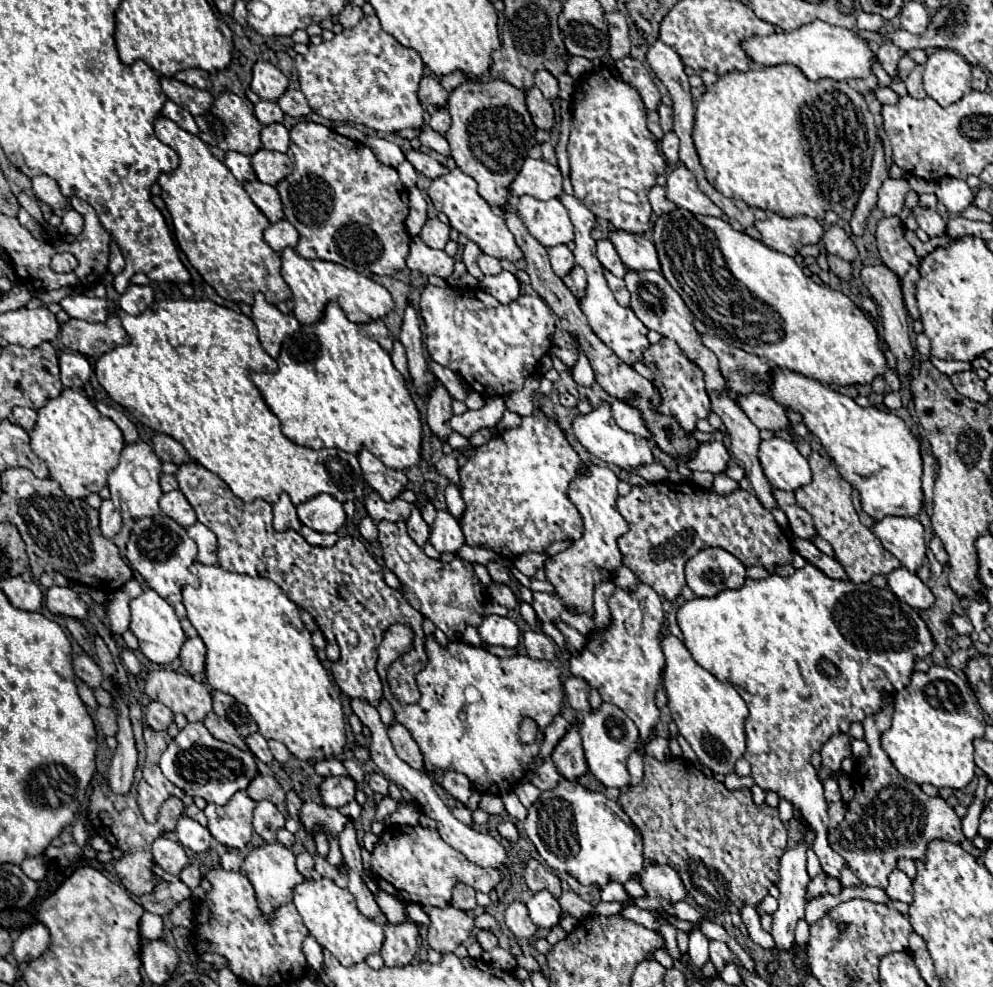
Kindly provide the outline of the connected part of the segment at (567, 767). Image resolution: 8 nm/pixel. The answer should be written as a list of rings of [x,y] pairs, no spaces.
[[[574,722],[564,734],[564,738],[556,744],[552,752],[552,760],[558,772],[568,780],[576,780],[588,770],[584,752],[580,748],[580,724],[578,722]]]

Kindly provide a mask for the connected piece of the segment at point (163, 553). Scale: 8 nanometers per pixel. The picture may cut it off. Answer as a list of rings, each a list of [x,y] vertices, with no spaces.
[[[152,516],[152,518],[140,518],[136,520],[132,532],[130,532],[130,540],[128,540],[128,548],[126,548],[126,558],[132,566],[132,570],[136,568],[144,582],[158,592],[158,596],[168,598],[172,594],[180,594],[184,586],[198,586],[200,580],[188,570],[190,564],[196,560],[196,542],[186,534],[186,530],[172,522],[172,518],[168,516]]]

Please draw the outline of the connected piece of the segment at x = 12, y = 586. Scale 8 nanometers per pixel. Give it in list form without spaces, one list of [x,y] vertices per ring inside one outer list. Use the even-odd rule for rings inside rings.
[[[22,576],[8,578],[2,582],[2,592],[14,608],[20,610],[40,610],[42,608],[42,590],[36,582],[26,582]]]

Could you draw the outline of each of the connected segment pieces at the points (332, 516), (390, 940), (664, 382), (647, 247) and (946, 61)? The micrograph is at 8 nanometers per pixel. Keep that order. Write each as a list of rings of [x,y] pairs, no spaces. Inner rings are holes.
[[[320,494],[298,506],[298,518],[304,526],[322,534],[330,534],[344,524],[346,514],[336,498],[328,494]]]
[[[404,922],[404,926],[388,926],[386,924],[384,936],[386,936],[384,946],[380,950],[384,964],[390,968],[408,966],[418,948],[420,926],[414,922]]]
[[[662,338],[658,344],[652,344],[644,352],[644,358],[656,374],[656,386],[660,386],[660,394],[662,394],[660,412],[674,416],[686,432],[694,432],[696,422],[700,418],[708,418],[708,412],[710,412],[710,398],[706,392],[702,370],[694,362],[690,362],[682,354],[680,346],[676,346],[676,342],[670,338]],[[654,364],[656,364],[656,368],[654,368]]]
[[[610,232],[608,238],[616,246],[626,268],[660,272],[658,254],[650,238],[642,234],[630,234],[630,232]]]
[[[936,50],[924,66],[924,90],[940,106],[950,106],[968,94],[972,80],[970,64],[954,50]]]

